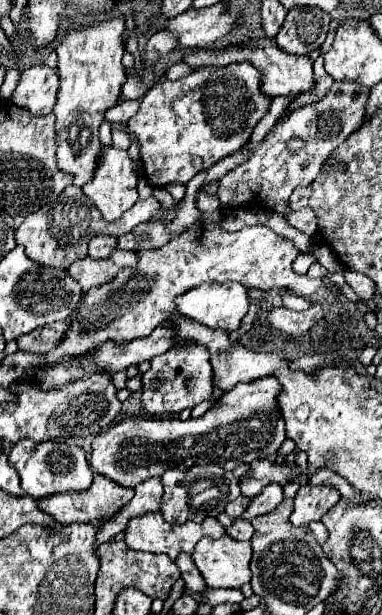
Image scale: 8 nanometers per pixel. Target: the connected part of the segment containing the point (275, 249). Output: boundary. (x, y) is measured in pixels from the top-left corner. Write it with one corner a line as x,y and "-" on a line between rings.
219,209
201,213
197,225
175,235
159,249
137,251
139,261
135,267
121,269
113,281
89,289
83,297
81,309
71,315
65,337
57,343
57,347
43,355
43,365
49,367
65,359
83,357
97,351
107,341
127,345
133,339
149,337
159,323
167,321
177,311
175,297
203,283
237,281
245,287
251,285
261,291
291,287
291,291
299,297
311,297
321,287
321,279
309,279
307,275
297,275
293,271
291,265
301,253
293,241
263,225
243,227
241,231
229,233
221,229
221,221
223,213

